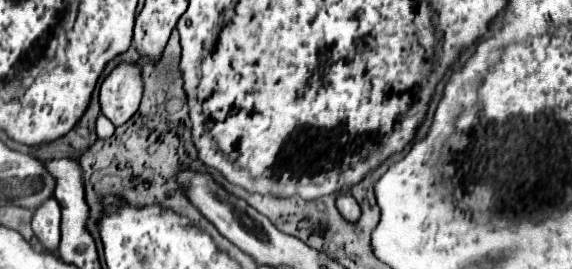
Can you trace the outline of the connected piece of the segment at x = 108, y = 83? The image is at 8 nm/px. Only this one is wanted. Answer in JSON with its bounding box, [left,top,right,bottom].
[100,62,144,126]

